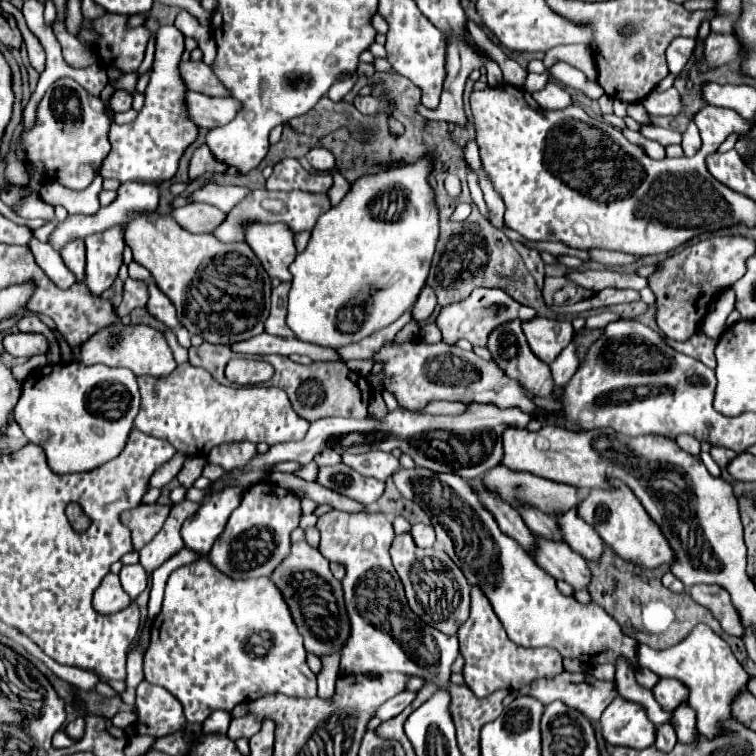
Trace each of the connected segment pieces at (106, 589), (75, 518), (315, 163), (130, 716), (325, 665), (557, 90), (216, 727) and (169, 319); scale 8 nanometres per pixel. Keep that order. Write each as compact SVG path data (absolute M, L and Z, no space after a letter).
M108 573L94 593L94 609L100 615L114 615L114 613L126 609L130 603L132 603L132 599L122 589L120 577L114 573Z
M70 503L70 505L66 507L66 517L68 517L68 521L70 521L72 529L74 529L74 531L78 531L78 533L86 531L86 529L88 529L88 525L90 525L88 517L82 513L82 509L80 509L76 503Z
M324 147L310 149L306 153L306 159L316 171L332 171L334 169L334 155L332 155L332 151L328 151Z
M122 711L122 713L118 713L118 715L112 717L112 723L114 723L116 727L120 727L120 729L126 729L126 727L134 725L136 719L138 719L138 715L136 715L134 711Z
M330 653L320 657L322 669L318 673L318 697L330 699L334 693L334 683L340 675L340 653Z
M550 79L542 91L532 93L532 97L542 109L564 109L572 103L566 89L560 83L556 83L554 79Z
M216 711L204 721L204 733L226 733L230 725L230 713L226 711Z
M154 281L148 283L148 303L146 303L146 309L148 309L148 313L152 317L156 317L158 321L162 321L166 327L174 329L178 325L172 301L156 287Z

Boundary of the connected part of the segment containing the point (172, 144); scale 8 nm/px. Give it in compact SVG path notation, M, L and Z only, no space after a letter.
M162 25L156 33L156 53L150 73L150 83L144 91L144 107L138 117L126 125L112 123L110 145L112 151L108 161L102 165L104 179L142 181L142 183L162 183L170 181L176 171L184 151L196 141L198 125L188 117L184 95L186 85L180 77L180 59L184 53L184 35L174 25Z

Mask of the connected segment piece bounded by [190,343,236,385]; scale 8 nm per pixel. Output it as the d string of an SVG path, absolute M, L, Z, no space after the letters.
M202 343L200 347L190 347L190 363L194 367L206 369L222 385L228 385L228 379L224 377L224 367L234 355L236 353L230 349L230 345Z

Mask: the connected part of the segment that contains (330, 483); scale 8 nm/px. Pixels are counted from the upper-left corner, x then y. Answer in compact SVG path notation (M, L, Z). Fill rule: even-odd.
M344 463L334 467L318 467L316 483L340 495L352 497L356 501L364 501L366 505L376 503L378 497L384 493L382 481L376 481L374 477L364 477Z

